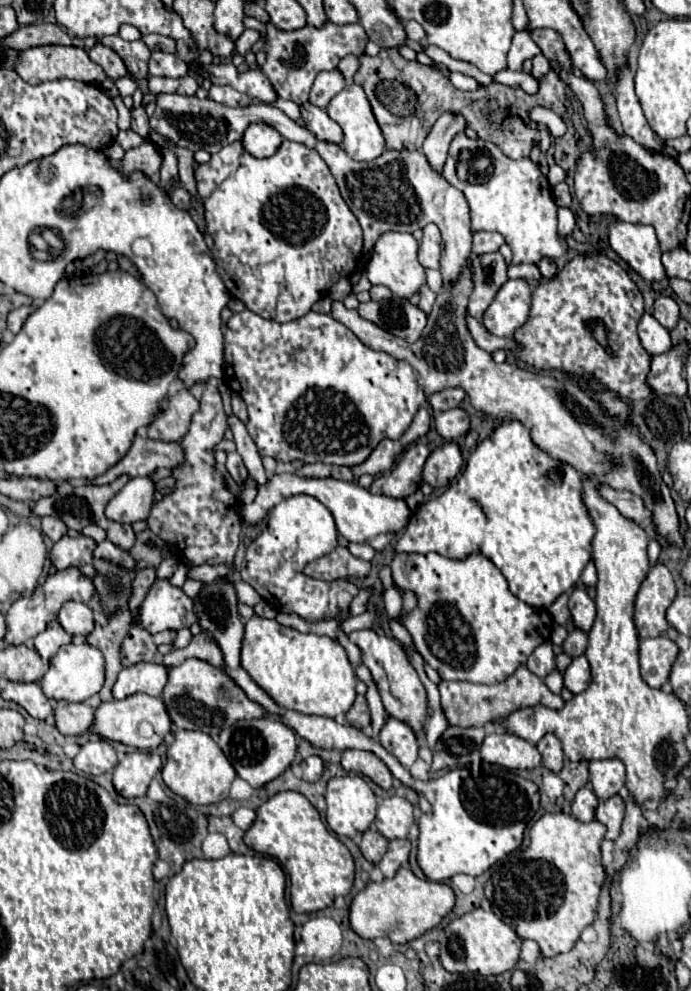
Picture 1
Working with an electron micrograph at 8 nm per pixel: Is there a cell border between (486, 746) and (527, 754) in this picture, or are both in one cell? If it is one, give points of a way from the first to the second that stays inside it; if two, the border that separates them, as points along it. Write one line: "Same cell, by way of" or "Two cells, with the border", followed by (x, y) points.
Same cell, by way of (524, 757)

